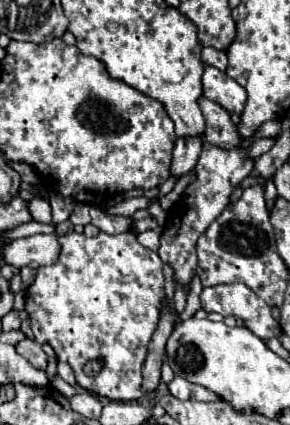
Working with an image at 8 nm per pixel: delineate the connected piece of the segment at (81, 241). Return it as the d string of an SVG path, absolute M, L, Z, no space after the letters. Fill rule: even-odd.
M131 229L119 235L99 233L97 237L85 237L71 231L57 239L61 245L59 259L53 265L37 269L37 277L25 295L25 311L29 313L35 341L39 345L49 343L55 349L57 359L71 365L75 379L83 389L113 401L141 399L141 365L147 355L147 343L157 329L165 299L163 261L155 251L143 247ZM97 357L103 359L101 375L87 377L83 365Z

